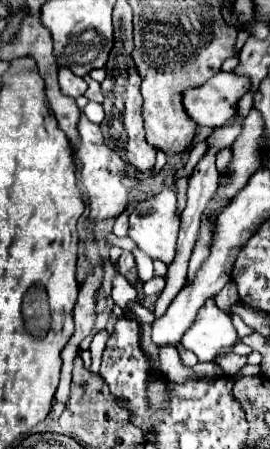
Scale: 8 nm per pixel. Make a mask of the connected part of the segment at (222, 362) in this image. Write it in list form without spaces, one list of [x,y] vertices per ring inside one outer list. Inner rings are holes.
[[[230,352],[219,358],[216,363],[222,367],[226,376],[232,377],[246,365],[247,356],[241,356]]]

